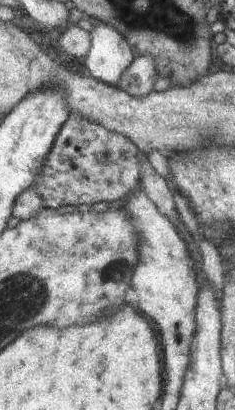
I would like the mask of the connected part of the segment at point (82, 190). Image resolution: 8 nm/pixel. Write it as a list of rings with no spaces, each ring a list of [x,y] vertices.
[[[72,112],[30,189],[43,197],[48,209],[64,205],[84,209],[100,201],[122,205],[128,195],[142,189],[142,181],[141,149],[128,136],[113,132],[80,112]]]

